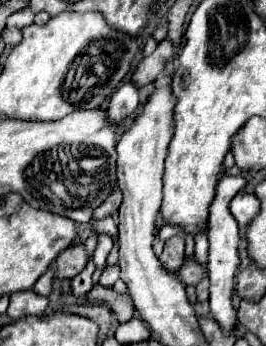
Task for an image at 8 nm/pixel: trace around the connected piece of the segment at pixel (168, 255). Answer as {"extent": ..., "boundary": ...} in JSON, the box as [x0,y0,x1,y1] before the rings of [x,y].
{"extent":[159,236,185,272],"boundary":[[[173,236],[165,242],[165,250],[159,256],[159,260],[163,262],[163,266],[169,272],[177,272],[179,266],[185,260],[185,244],[183,244],[183,236]]]}

